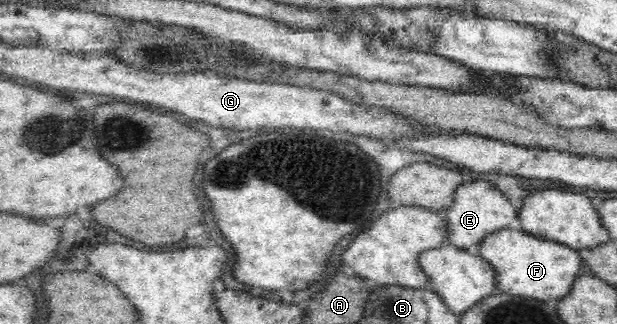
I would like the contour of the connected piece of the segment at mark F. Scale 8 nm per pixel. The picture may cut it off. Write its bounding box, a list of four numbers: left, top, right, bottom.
[480,225,582,301]

